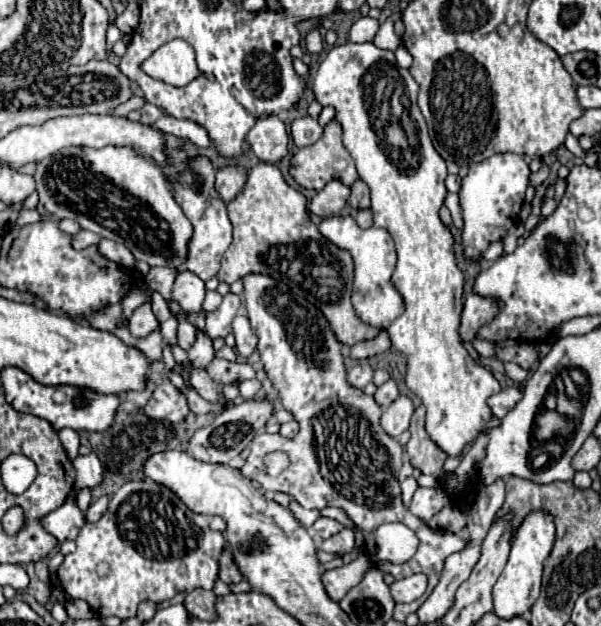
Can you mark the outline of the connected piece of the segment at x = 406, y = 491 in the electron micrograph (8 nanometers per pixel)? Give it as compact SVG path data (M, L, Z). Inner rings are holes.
M407 477L407 479L401 481L401 489L403 489L403 503L405 503L405 505L411 503L411 497L413 497L413 493L415 493L417 487L419 487L419 485L417 485L415 477Z

